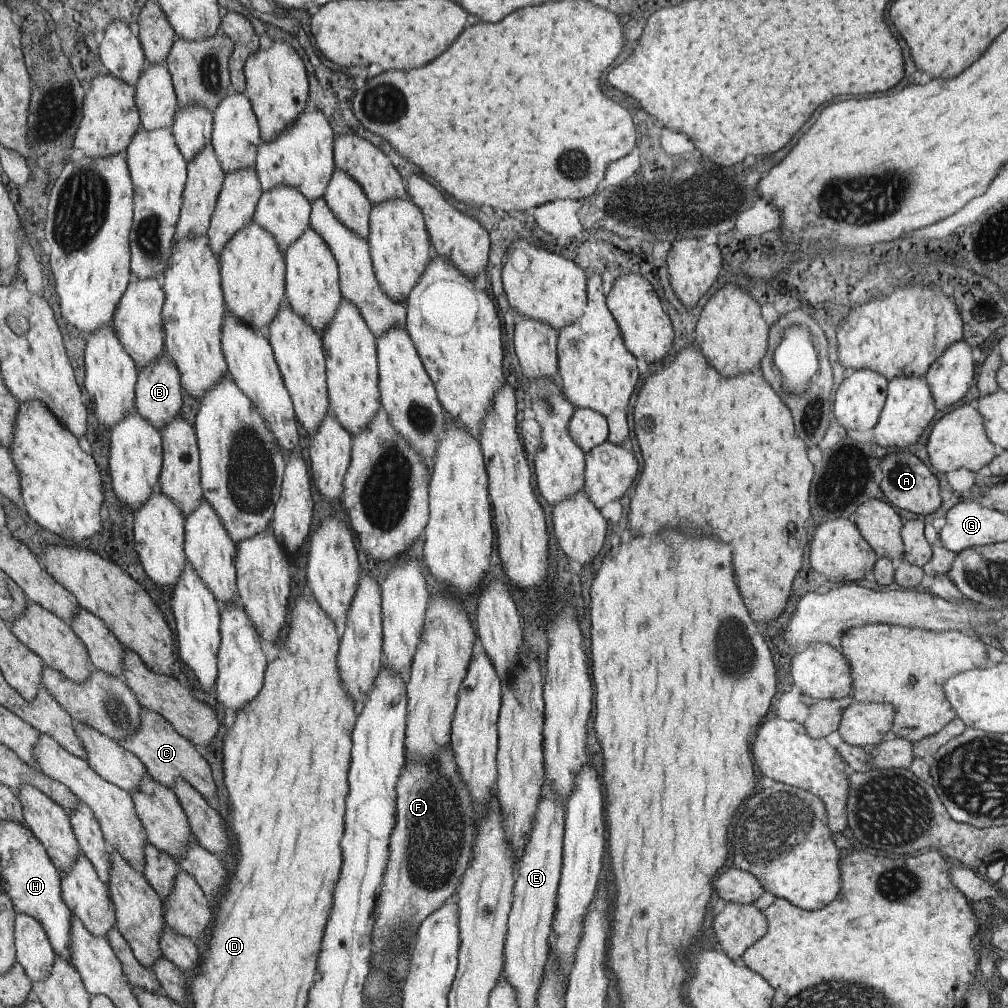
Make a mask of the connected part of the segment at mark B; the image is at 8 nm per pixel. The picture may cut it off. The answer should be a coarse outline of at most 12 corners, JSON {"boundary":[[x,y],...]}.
{"boundary":[[162,355],[143,367],[137,414],[160,431],[181,408],[180,373]]}

